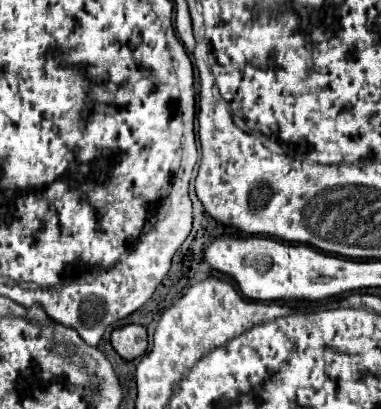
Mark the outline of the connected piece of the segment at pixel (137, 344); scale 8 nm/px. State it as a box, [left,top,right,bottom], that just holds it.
[110,325,146,361]

